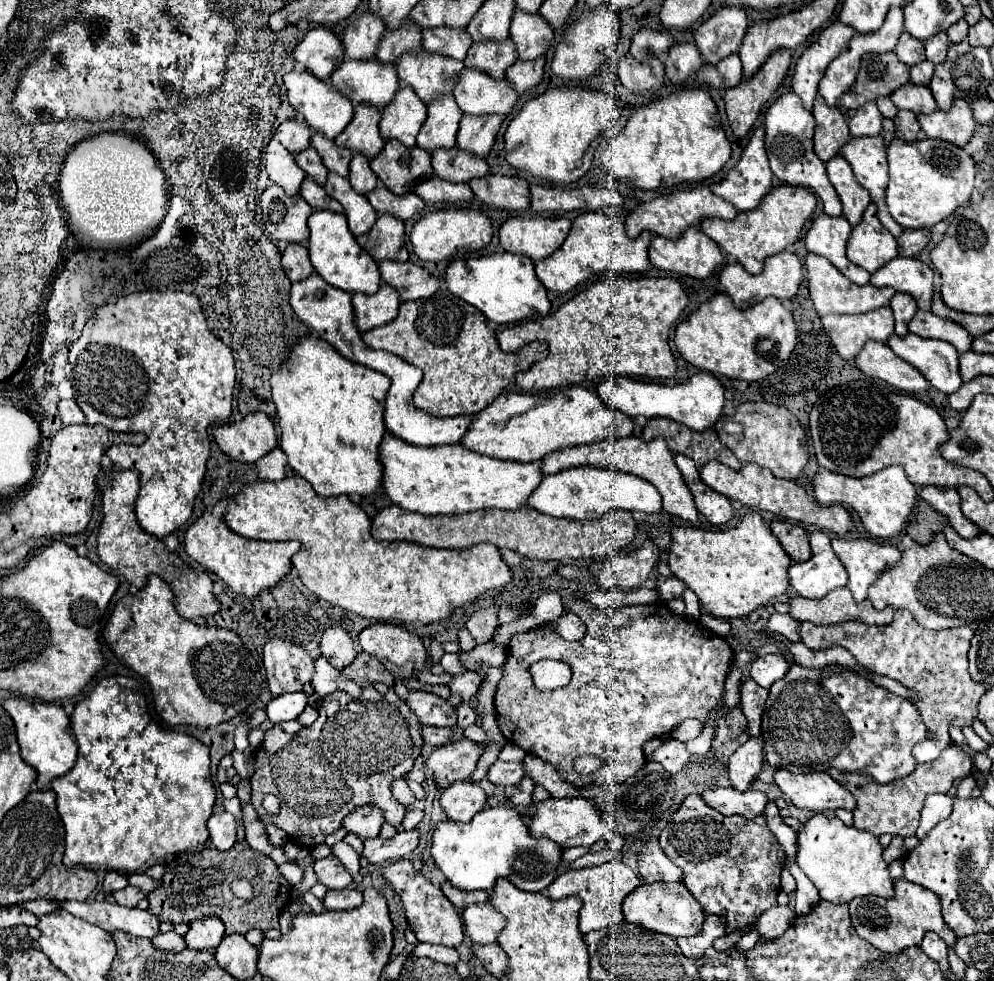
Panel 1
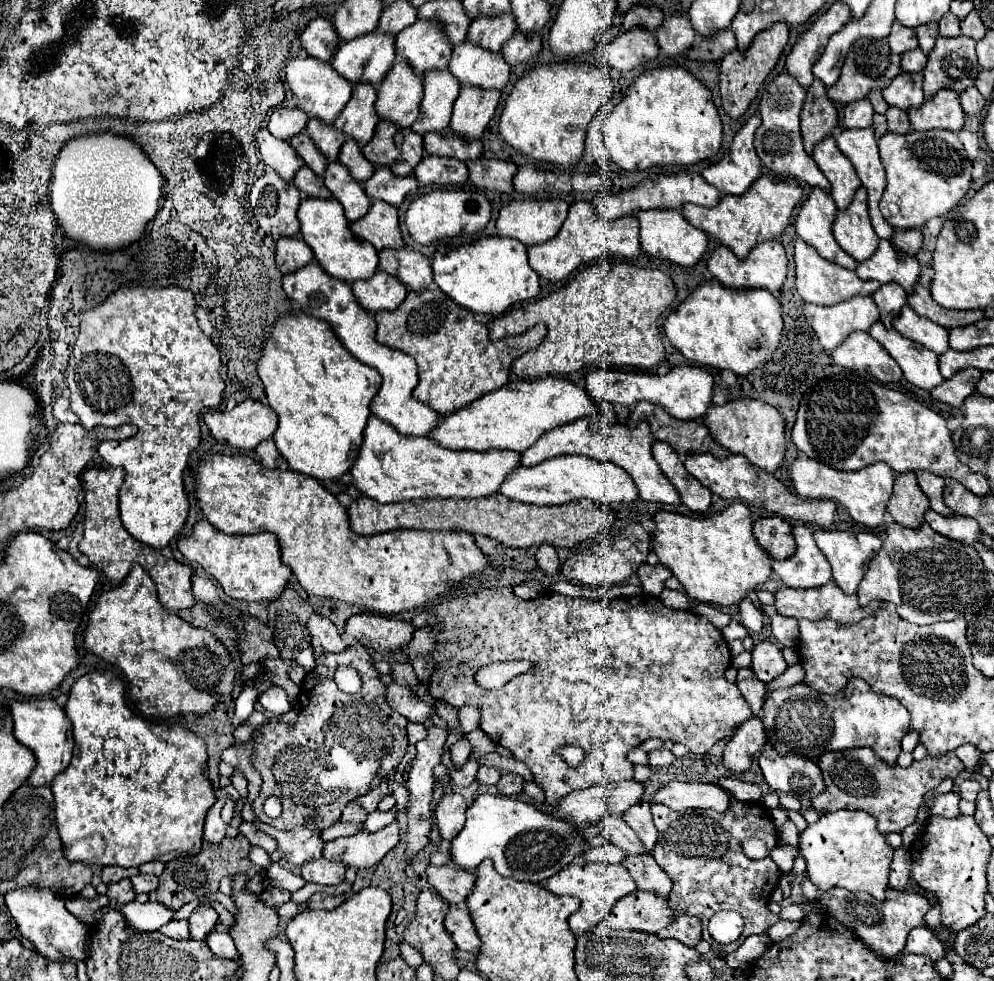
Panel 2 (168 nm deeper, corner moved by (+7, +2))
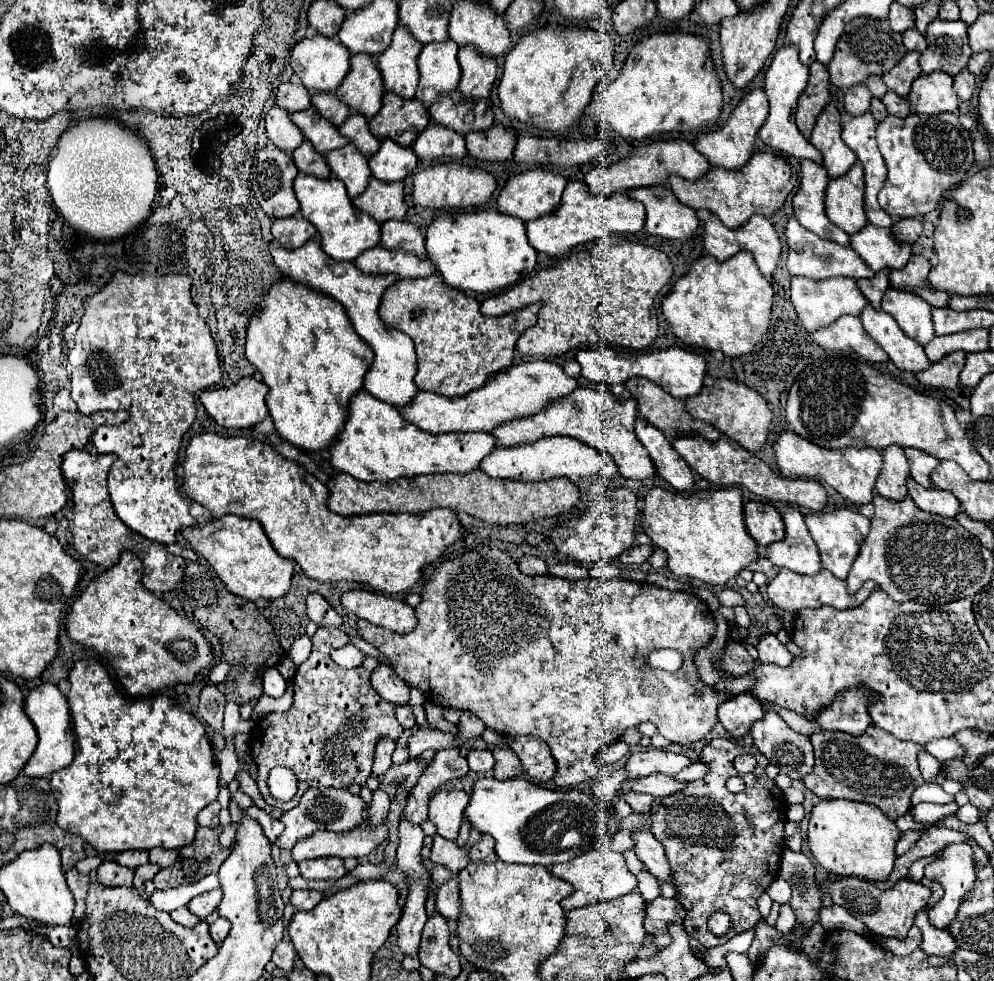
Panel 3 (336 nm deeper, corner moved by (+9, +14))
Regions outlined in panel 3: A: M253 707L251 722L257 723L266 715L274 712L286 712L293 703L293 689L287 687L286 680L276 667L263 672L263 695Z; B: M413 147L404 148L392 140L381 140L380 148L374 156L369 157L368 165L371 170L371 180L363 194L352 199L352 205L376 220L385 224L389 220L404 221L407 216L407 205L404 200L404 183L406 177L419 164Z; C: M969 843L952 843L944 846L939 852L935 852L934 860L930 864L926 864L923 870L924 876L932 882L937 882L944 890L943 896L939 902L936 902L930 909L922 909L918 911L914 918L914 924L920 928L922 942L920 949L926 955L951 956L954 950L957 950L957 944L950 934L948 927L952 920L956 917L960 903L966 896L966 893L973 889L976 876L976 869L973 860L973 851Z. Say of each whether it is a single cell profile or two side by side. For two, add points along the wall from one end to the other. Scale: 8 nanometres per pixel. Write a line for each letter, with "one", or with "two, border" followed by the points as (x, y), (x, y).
A: two, border (288, 688), (279, 697), (263, 695)
B: two, border (371, 177), (373, 176), (386, 182), (402, 182)
C: two, border (926, 909), (927, 918), (934, 926), (947, 928)

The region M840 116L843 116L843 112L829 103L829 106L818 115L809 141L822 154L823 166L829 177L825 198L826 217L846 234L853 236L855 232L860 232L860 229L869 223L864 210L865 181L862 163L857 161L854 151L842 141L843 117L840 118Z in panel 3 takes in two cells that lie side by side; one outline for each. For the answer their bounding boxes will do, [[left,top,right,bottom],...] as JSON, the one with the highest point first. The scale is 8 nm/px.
[[810,105,857,179],[826,161,868,236]]

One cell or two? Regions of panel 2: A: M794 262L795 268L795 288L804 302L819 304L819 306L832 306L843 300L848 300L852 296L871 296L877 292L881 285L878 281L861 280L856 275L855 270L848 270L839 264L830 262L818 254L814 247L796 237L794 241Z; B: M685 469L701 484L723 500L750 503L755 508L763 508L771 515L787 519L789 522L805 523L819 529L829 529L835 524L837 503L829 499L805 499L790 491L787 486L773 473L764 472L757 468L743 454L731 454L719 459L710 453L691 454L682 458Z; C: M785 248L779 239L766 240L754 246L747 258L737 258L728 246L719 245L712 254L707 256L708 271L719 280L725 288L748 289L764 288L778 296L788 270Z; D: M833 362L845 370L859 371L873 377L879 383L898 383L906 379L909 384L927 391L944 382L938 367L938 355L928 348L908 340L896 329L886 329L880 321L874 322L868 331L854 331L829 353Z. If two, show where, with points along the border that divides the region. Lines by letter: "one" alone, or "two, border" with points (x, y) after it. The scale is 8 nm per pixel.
A: one
B: one
C: one
D: two, border (868, 331), (900, 368), (903, 378)

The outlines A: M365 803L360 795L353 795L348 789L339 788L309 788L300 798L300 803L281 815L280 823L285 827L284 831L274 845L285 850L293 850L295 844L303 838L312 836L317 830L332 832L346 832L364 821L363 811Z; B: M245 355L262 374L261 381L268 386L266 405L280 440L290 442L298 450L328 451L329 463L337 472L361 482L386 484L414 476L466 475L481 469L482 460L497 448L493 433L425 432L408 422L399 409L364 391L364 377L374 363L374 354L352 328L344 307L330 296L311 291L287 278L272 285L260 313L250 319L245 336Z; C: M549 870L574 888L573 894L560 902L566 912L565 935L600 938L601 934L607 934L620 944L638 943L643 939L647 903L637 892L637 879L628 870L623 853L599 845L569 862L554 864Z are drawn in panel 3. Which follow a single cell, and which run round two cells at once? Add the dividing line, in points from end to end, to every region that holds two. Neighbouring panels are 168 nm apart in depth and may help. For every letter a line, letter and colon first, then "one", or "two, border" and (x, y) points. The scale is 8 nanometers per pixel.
A: one
B: two, border (362, 389), (349, 400), (348, 416), (337, 438), (328, 450)
C: two, border (636, 889), (613, 899), (576, 907), (566, 912)

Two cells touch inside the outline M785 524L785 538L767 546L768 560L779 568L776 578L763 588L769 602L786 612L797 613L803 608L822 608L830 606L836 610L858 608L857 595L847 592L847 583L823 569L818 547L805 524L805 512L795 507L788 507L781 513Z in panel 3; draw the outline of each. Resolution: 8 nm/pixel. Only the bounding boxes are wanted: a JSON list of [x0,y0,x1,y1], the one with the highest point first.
[[765,507,823,576],[763,568,861,613]]

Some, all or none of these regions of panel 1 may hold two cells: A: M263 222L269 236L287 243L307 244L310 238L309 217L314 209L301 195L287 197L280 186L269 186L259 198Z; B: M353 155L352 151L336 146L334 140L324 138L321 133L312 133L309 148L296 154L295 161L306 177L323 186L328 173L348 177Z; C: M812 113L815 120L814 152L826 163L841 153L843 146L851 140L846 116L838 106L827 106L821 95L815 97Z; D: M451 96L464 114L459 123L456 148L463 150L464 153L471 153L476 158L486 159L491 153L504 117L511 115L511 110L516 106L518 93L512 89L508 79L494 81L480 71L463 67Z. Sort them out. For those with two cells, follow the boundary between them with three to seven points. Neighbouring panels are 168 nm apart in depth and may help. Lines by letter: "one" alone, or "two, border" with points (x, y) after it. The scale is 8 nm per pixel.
A: one
B: two, border (310, 144), (318, 154), (322, 165), (329, 172)
C: one
D: two, border (464, 114), (469, 113), (472, 116), (499, 114), (503, 117)

